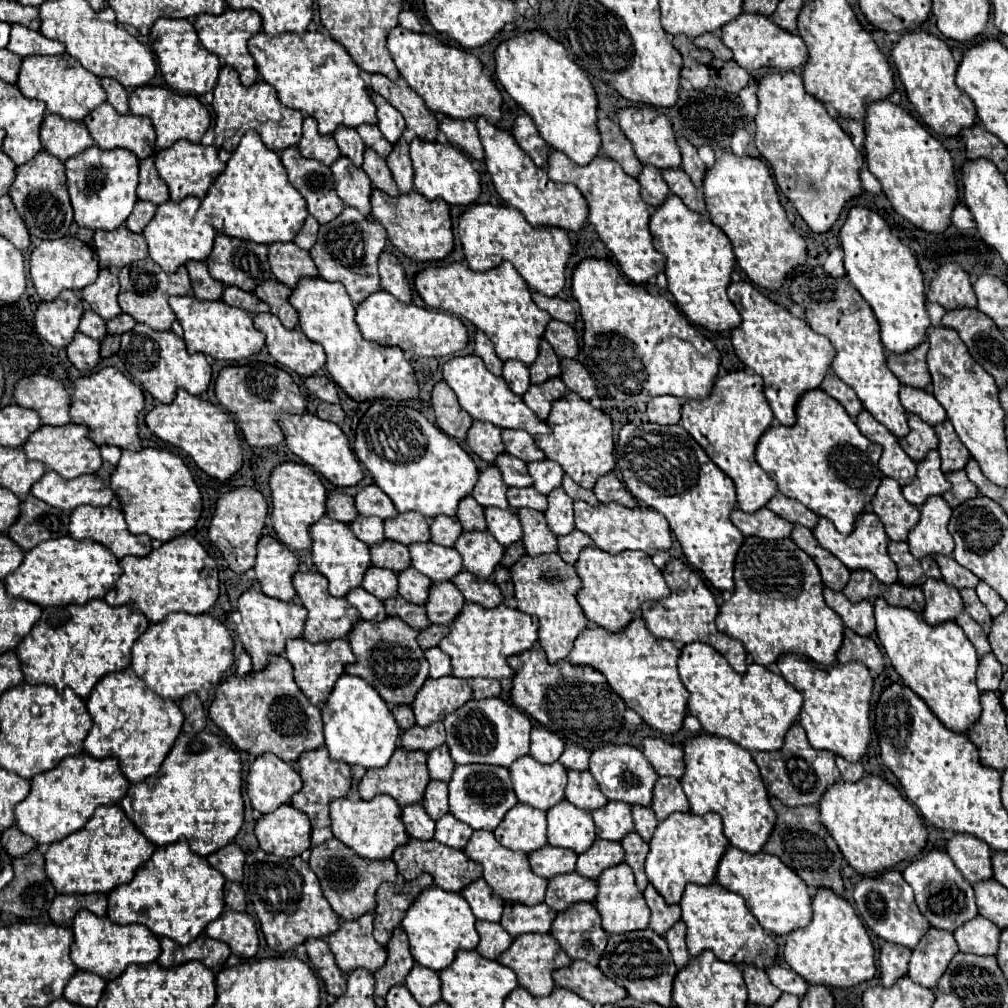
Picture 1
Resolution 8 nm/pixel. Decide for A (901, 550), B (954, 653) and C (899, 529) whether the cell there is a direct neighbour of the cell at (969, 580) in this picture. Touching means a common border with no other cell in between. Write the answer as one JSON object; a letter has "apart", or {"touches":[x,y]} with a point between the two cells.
{"A":{"touches":[939,567]},"B":"apart","C":"apart"}

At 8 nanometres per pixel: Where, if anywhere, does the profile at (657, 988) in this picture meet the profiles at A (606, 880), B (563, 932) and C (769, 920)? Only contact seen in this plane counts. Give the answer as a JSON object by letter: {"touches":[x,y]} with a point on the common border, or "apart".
{"A":{"touches":[628,931]},"B":{"touches":[604,950]},"C":"apart"}

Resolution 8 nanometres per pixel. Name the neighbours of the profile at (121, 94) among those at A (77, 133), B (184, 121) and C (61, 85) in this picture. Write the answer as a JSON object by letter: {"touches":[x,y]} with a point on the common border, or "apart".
{"A":"apart","B":{"touches":[128,102]},"C":{"touches":[103,89]}}

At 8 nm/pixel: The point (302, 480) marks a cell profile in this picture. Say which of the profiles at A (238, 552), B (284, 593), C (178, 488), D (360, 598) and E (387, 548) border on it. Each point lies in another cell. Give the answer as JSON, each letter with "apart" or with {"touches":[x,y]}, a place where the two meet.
{"A":{"touches":[268,515]},"B":{"touches":[285,544]},"C":"apart","D":"apart","E":"apart"}

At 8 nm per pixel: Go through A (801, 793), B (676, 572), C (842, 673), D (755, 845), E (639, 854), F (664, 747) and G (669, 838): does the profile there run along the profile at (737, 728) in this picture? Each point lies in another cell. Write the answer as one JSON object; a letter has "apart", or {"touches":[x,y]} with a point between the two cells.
{"A":{"touches":[782,745]},"B":{"touches":[718,654]},"C":{"touches":[794,688]},"D":{"touches":[728,739]},"E":"apart","F":"apart","G":"apart"}

